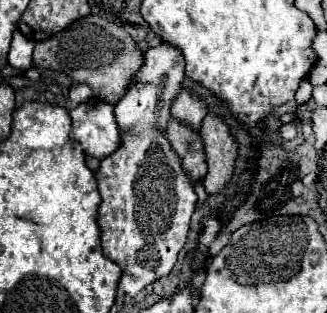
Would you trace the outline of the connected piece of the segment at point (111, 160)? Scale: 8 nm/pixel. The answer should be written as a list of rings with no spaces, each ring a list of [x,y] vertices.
[[[162,41],[152,47],[144,55],[144,67],[134,77],[130,91],[122,101],[116,103],[118,125],[122,127],[122,147],[100,161],[100,169],[94,173],[100,189],[102,203],[98,207],[98,227],[102,239],[102,251],[108,259],[120,265],[122,279],[120,289],[126,295],[138,295],[146,289],[146,285],[158,281],[168,275],[176,263],[178,251],[186,243],[186,233],[190,229],[190,217],[196,207],[196,193],[180,169],[180,159],[174,155],[170,143],[166,143],[162,129],[166,127],[166,119],[170,117],[170,103],[178,95],[180,85],[184,81],[184,57],[178,47]]]

